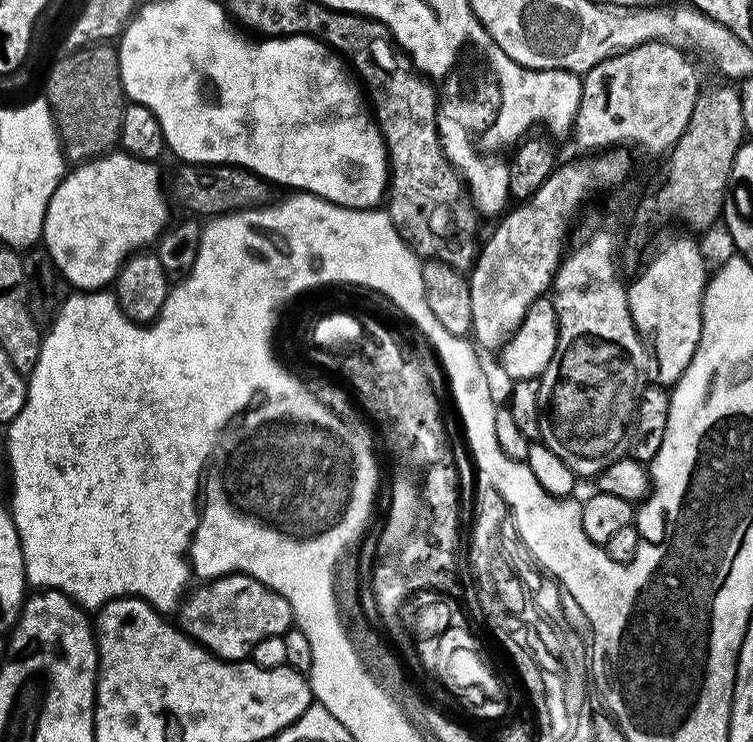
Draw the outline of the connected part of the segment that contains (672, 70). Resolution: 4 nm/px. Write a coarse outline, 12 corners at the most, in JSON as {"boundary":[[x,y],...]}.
{"boundary":[[652,40],[591,65],[574,125],[588,154],[667,153],[702,87]]}

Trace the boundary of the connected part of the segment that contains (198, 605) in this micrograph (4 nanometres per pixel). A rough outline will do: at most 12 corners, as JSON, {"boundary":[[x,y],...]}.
{"boundary":[[217,576],[178,627],[221,660],[247,661],[293,627],[290,602],[253,576]]}

